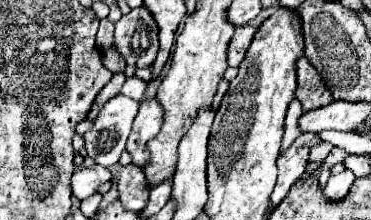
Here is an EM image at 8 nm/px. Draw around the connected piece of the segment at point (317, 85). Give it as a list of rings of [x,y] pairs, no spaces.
[[[305,56],[297,60],[297,100],[301,102],[303,112],[323,108],[335,100],[321,74]]]

